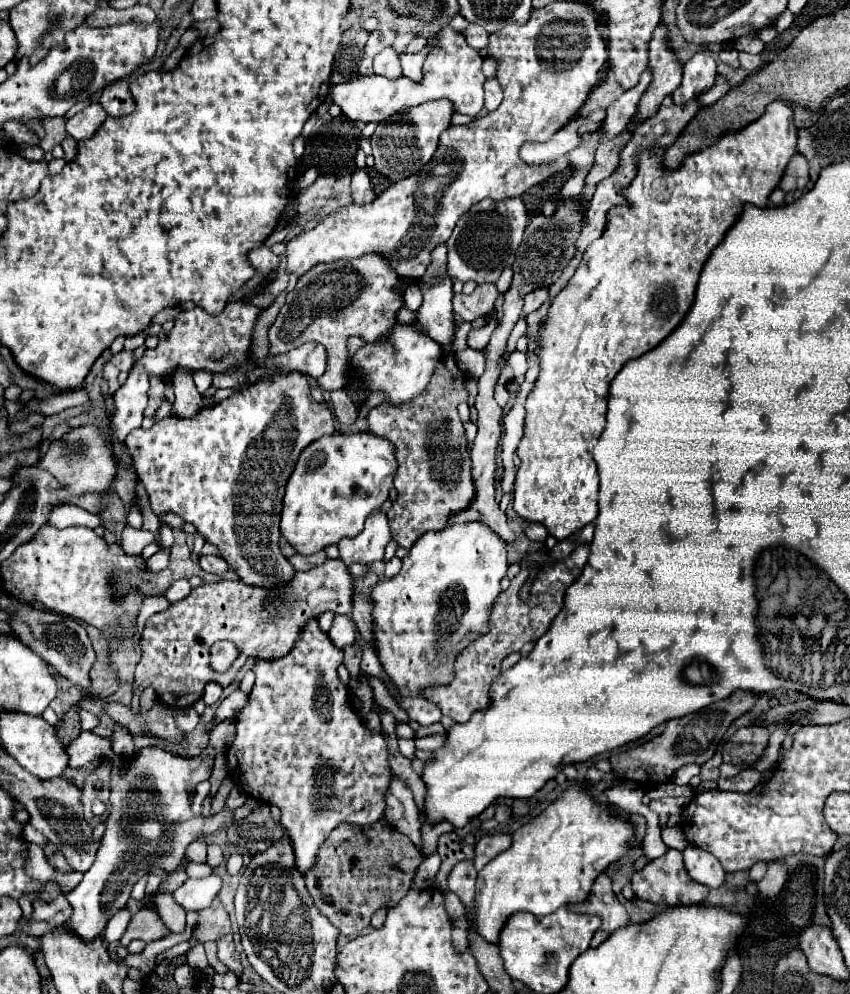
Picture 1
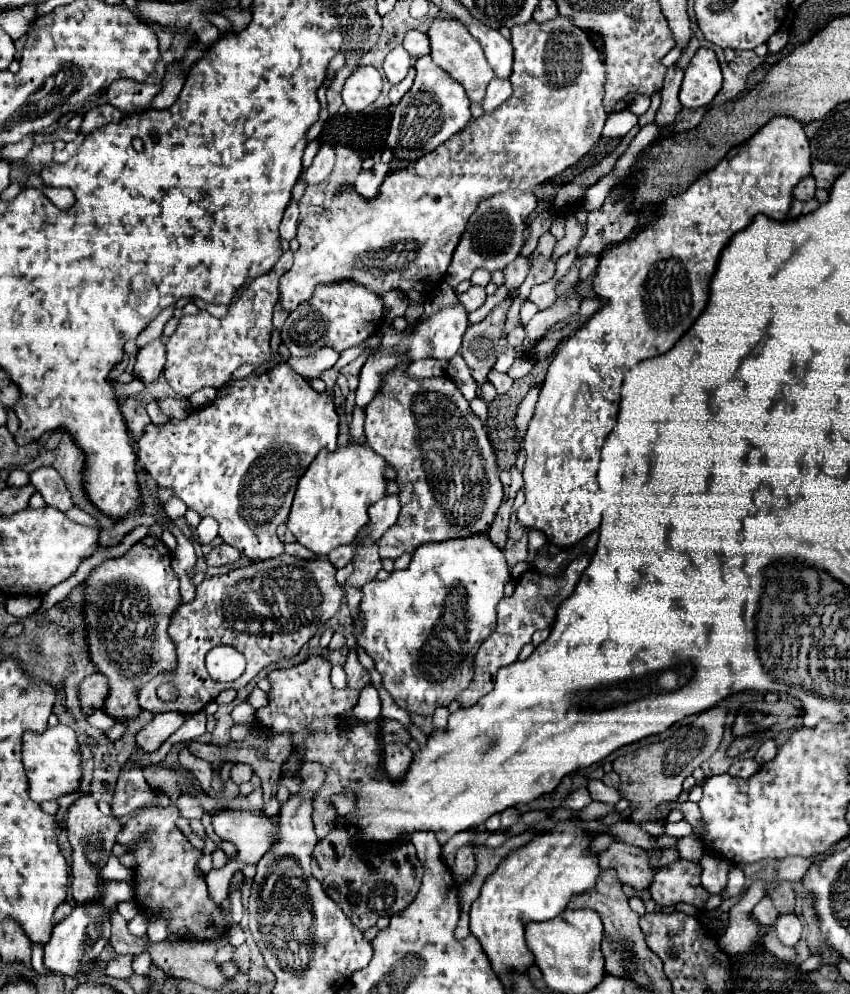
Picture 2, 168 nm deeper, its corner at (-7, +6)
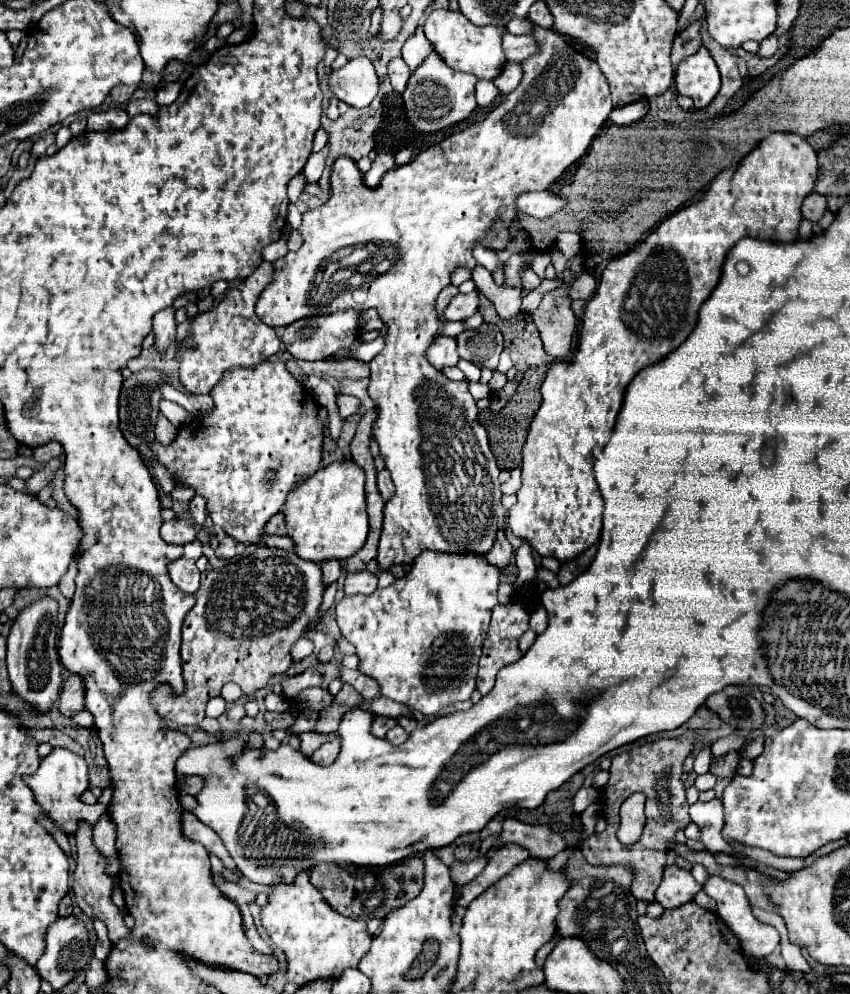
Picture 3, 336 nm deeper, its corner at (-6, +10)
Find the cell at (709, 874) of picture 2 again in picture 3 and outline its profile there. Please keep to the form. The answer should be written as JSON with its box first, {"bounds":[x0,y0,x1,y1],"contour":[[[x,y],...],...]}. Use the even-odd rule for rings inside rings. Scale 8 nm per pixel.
{"bounds":[704,876,780,958],"contour":[[[708,876],[708,880],[704,882],[704,892],[716,900],[718,904],[718,916],[726,922],[726,926],[736,934],[736,938],[740,940],[740,946],[744,952],[748,952],[750,956],[754,958],[764,958],[768,956],[770,952],[774,952],[774,948],[778,946],[780,942],[780,934],[774,926],[768,926],[760,920],[756,920],[752,916],[752,910],[750,910],[750,902],[742,890],[742,886],[734,884],[734,882],[728,882],[720,876]]]}

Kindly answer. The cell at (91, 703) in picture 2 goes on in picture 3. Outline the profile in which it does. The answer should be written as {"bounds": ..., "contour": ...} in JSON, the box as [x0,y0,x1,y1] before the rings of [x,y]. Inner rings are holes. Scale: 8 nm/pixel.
{"bounds":[60,674,84,716],"contour":[[[70,674],[60,692],[60,712],[64,716],[74,716],[84,710],[84,680],[78,674]]]}

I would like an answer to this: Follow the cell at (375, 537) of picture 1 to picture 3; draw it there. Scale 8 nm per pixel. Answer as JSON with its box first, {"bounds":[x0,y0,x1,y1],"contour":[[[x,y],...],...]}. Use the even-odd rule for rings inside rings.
{"bounds":[378,470,394,502],"contour":[[[382,470],[378,474],[378,490],[380,490],[380,496],[384,498],[384,502],[388,502],[394,496],[394,484],[392,484],[390,474],[386,470]]]}

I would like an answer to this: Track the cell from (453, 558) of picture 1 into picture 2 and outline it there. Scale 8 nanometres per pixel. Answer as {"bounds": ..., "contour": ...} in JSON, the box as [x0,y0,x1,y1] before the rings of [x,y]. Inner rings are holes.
{"bounds":[353,534,511,716],"contour":[[[475,534],[459,540],[421,544],[413,552],[407,570],[395,570],[385,582],[371,580],[361,588],[363,598],[359,602],[359,614],[363,618],[363,630],[353,632],[353,636],[373,658],[383,686],[391,692],[397,706],[413,714],[429,716],[435,708],[449,706],[459,692],[469,686],[475,652],[495,630],[495,608],[503,598],[503,588],[509,578],[511,574],[503,550],[495,548],[485,534]]]}

